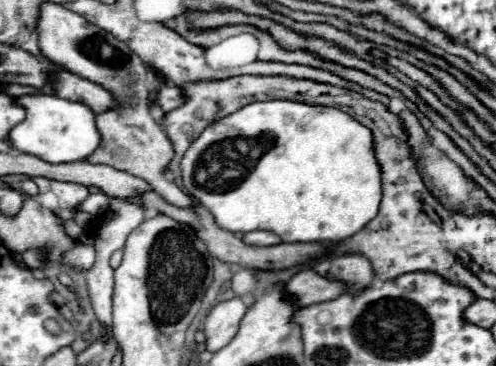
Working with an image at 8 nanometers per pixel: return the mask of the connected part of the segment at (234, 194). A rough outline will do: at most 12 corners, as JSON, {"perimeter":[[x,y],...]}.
{"perimeter":[[253,102],[179,162],[229,232],[341,242],[375,218],[371,130]]}

